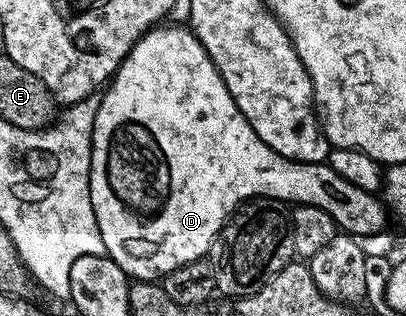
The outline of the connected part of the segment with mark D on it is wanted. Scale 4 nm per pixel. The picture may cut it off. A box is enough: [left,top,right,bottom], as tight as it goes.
[89,25,387,281]

